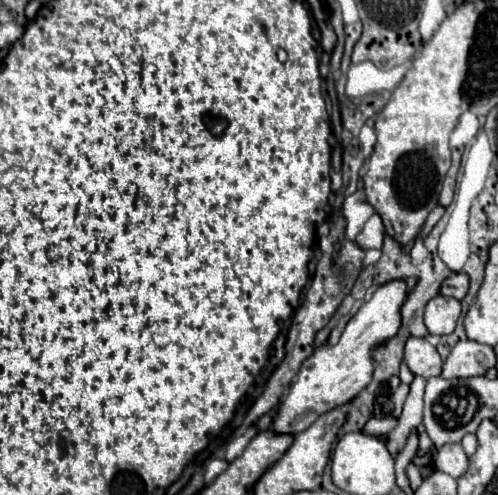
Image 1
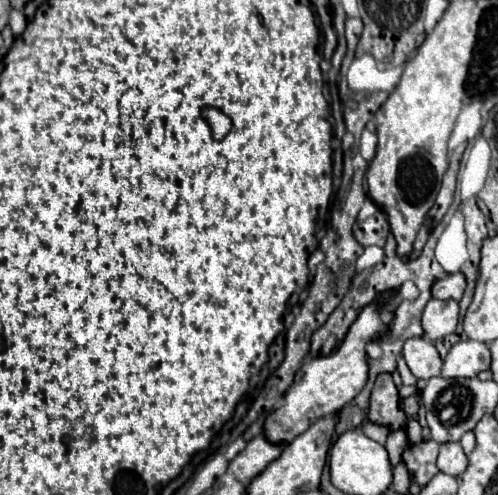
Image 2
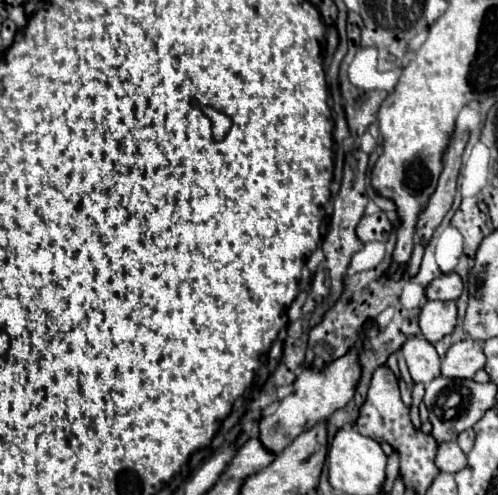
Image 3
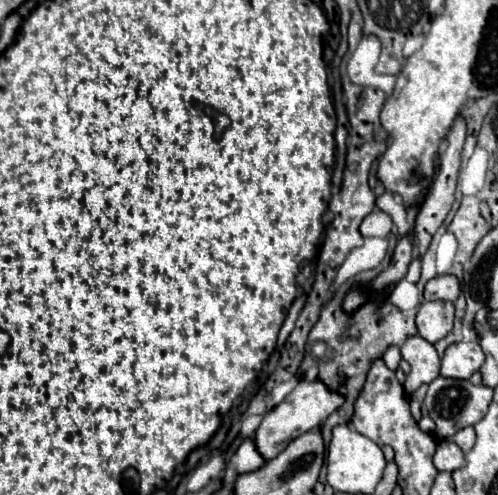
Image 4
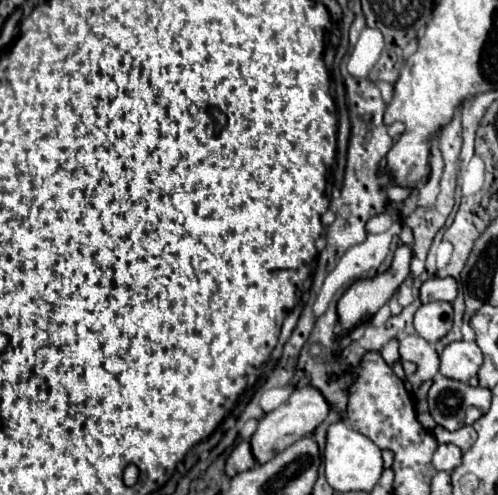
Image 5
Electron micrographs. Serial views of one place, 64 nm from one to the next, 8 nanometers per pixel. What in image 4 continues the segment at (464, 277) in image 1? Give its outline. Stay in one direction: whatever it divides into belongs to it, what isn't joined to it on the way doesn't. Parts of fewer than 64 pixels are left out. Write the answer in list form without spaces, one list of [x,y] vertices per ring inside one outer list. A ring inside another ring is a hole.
[[[436,276],[424,286],[424,300],[450,300],[454,302],[460,294],[456,276]]]

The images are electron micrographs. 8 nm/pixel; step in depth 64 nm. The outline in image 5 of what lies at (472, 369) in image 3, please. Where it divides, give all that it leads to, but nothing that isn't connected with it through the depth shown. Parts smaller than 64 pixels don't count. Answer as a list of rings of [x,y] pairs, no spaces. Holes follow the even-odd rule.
[[[452,342],[440,354],[440,372],[452,380],[468,382],[472,376],[476,376],[480,364],[482,352],[476,342]]]

